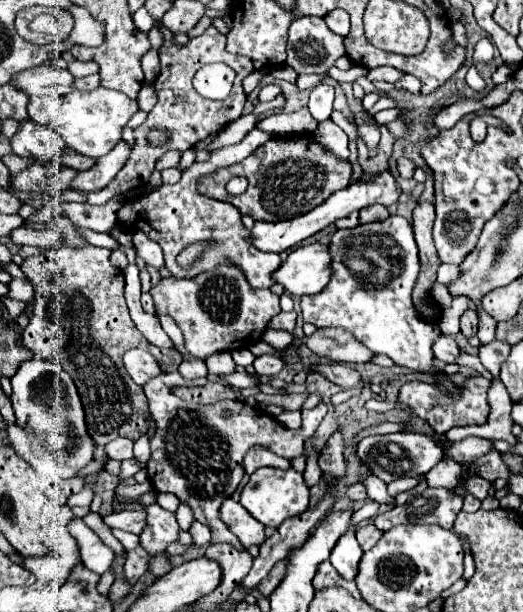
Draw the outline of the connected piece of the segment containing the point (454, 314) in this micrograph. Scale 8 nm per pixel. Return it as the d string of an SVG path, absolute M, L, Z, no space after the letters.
M454 298L452 300L452 304L450 304L450 308L446 308L444 312L442 312L442 318L440 318L440 322L438 322L438 326L440 326L440 330L442 330L442 334L450 334L450 336L456 336L458 332L460 332L460 314L462 314L462 310L466 310L468 308L468 298Z

